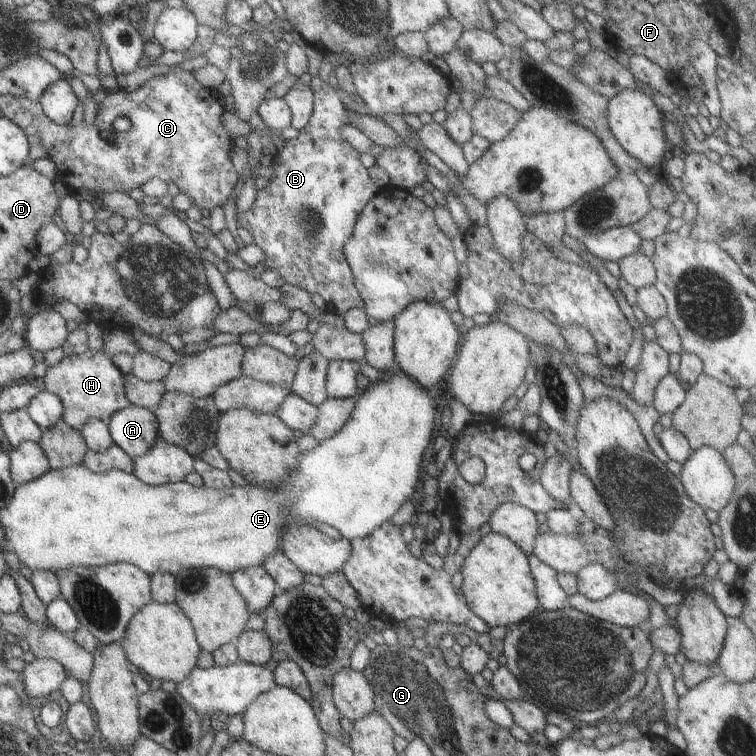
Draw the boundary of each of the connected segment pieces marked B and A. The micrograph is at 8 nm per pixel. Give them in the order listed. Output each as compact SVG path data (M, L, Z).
M317 76L308 85L313 93L309 120L298 130L297 136L286 140L283 148L276 152L272 177L256 192L250 208L238 213L236 219L237 224L251 234L253 243L263 250L264 260L257 266L262 270L273 268L287 284L306 290L310 295L319 294L327 311L343 317L349 308L363 306L342 253L343 242L352 233L359 211L379 188L367 176L367 169L361 165L357 150L339 135L339 128L350 120L338 93Z
M129 404L119 409L106 423L112 444L132 459L146 453L158 437L155 415L137 405Z

